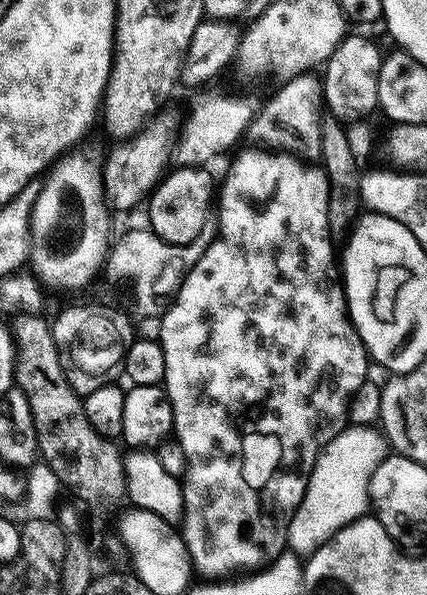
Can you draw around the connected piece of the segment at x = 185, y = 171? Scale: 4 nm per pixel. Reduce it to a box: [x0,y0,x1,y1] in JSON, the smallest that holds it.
[148,166,216,245]

